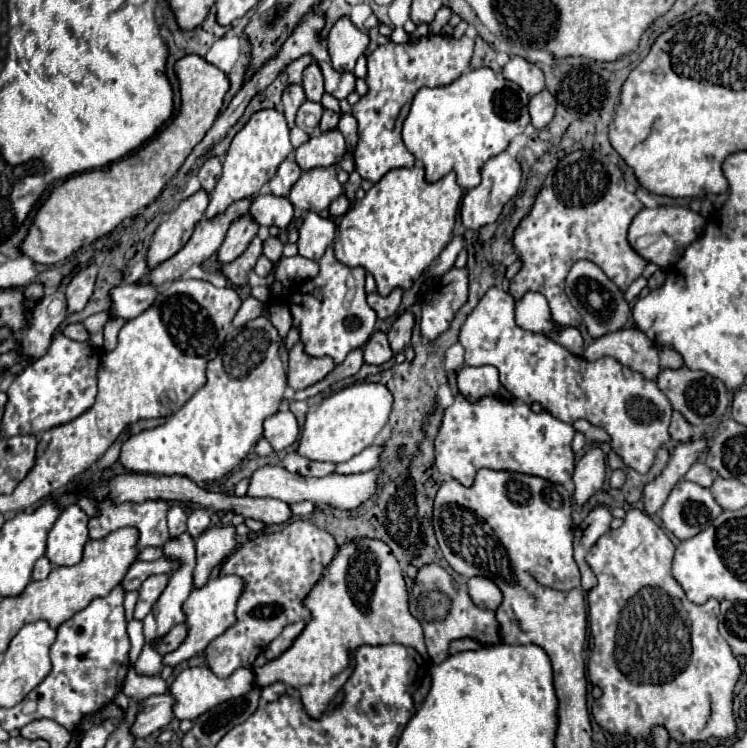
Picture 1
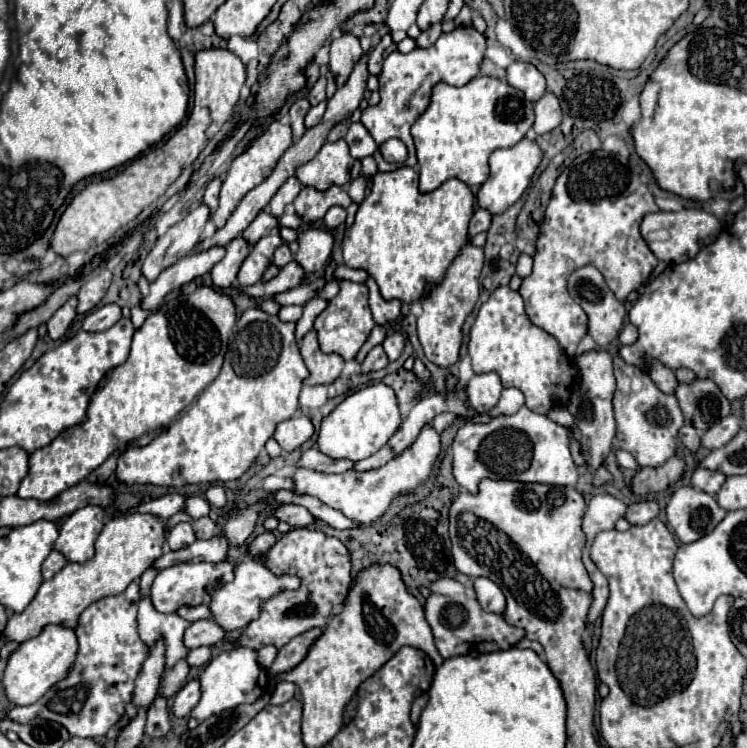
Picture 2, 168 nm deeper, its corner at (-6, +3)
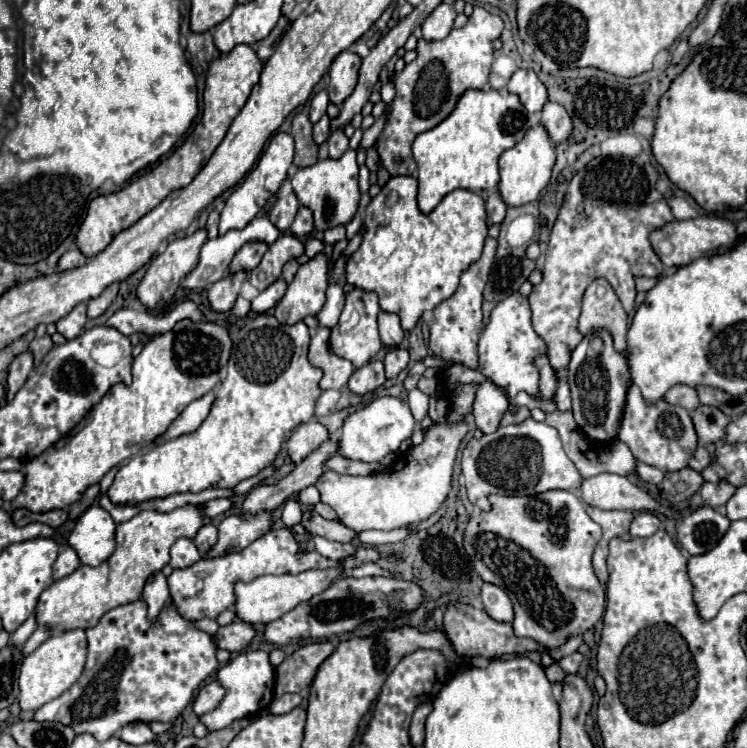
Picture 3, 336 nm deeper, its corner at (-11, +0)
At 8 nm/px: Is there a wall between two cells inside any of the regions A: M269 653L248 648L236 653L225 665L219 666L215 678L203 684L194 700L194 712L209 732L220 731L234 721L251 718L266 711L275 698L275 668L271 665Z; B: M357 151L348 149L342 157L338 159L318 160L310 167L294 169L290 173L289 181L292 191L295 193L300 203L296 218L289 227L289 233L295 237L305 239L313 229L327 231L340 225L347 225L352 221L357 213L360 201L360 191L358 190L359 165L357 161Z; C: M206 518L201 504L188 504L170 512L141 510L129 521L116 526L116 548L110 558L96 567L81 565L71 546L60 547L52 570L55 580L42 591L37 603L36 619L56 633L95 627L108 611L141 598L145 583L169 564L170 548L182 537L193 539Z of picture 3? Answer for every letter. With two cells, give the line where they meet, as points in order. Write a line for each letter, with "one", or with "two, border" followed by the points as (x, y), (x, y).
A: two, border (215, 677), (225, 690), (225, 693), (212, 710), (199, 716)
B: two, border (300, 206), (303, 205), (311, 213), (314, 228)
C: two, border (81, 566), (69, 575), (55, 580)

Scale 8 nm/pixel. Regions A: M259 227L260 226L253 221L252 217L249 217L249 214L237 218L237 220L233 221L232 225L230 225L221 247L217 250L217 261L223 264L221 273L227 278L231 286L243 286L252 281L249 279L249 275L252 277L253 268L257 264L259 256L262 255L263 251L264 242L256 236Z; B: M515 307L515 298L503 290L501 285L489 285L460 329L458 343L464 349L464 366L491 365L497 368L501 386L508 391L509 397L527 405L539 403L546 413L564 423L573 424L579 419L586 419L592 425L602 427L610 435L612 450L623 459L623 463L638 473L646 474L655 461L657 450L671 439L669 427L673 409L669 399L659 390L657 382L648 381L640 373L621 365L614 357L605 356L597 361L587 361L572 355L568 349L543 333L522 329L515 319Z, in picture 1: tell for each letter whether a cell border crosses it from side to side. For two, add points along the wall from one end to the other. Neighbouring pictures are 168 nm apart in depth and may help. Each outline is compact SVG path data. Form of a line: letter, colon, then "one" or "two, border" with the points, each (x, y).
A: two, border (256, 236), (240, 254), (223, 265)
B: one

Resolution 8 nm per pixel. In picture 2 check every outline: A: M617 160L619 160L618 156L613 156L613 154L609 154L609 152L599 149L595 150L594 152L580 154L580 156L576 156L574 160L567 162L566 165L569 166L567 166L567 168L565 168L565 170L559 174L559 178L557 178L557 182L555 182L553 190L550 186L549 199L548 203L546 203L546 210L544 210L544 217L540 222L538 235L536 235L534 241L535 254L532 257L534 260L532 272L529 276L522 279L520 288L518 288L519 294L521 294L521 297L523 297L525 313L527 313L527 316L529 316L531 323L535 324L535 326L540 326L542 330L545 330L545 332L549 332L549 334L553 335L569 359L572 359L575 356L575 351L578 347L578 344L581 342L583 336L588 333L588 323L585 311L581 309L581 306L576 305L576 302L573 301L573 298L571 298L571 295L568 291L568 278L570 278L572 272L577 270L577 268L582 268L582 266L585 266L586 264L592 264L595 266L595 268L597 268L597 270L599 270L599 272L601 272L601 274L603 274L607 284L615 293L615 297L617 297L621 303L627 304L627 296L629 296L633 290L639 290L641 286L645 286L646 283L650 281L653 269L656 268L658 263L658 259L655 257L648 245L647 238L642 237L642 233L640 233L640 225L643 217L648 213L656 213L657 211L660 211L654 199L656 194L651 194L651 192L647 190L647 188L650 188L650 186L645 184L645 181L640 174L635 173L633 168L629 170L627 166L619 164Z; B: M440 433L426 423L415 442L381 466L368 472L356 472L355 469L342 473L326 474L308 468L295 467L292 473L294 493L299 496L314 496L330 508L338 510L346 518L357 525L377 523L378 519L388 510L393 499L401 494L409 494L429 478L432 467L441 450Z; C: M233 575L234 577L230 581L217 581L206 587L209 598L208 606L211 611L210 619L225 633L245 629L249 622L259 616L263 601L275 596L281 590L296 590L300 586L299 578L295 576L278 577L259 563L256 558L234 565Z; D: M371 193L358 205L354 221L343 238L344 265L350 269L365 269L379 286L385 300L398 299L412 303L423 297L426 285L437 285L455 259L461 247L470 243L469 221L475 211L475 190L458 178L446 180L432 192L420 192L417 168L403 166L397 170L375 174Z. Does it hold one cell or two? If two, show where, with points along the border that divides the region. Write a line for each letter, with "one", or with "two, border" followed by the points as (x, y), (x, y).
A: one
B: one
C: one
D: one

